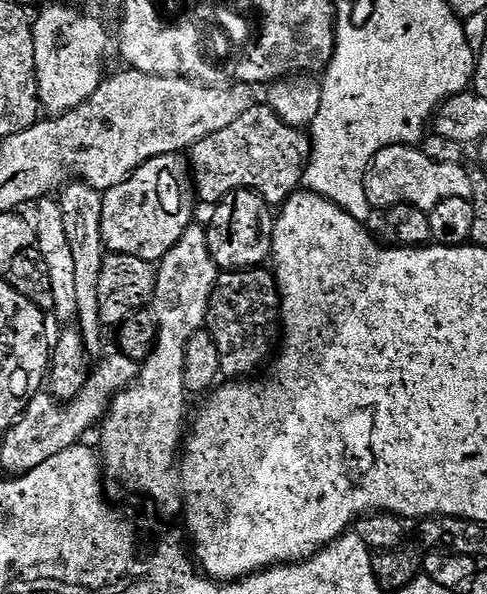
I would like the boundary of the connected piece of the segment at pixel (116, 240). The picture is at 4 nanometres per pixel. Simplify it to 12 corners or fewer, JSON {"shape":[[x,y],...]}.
{"shape":[[145,161],[102,192],[108,252],[158,264],[192,226],[189,167]]}

